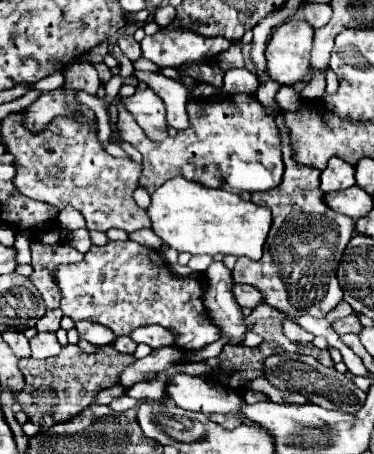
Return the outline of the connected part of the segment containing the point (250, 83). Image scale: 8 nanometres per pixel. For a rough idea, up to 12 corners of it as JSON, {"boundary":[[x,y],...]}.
{"boundary":[[228,69],[222,91],[228,95],[258,89],[258,75],[252,71]]}

